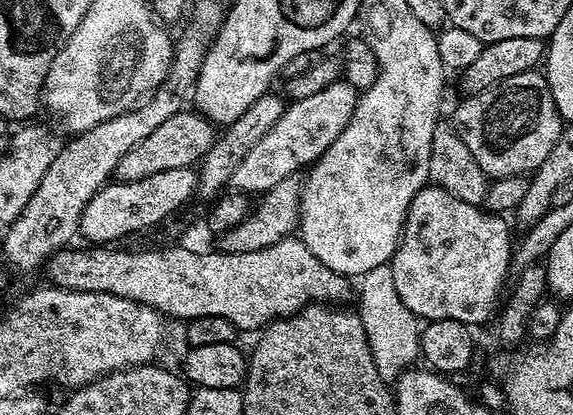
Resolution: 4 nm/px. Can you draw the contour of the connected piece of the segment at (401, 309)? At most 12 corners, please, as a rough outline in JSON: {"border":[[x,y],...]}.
{"border":[[389,265],[357,278],[356,312],[388,383],[419,360],[419,318]]}

